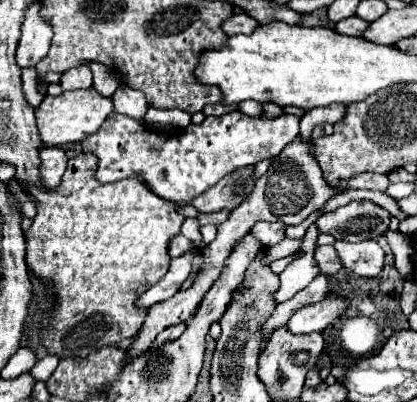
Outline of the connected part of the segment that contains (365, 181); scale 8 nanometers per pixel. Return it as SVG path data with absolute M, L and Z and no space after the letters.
M358 174L346 182L342 182L338 188L362 188L362 190L380 190L386 192L386 188L390 186L388 178L384 174Z

